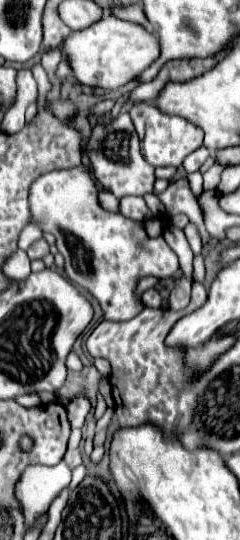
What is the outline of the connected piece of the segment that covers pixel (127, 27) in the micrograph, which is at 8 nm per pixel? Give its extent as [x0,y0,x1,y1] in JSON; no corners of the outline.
[64,16,160,90]

